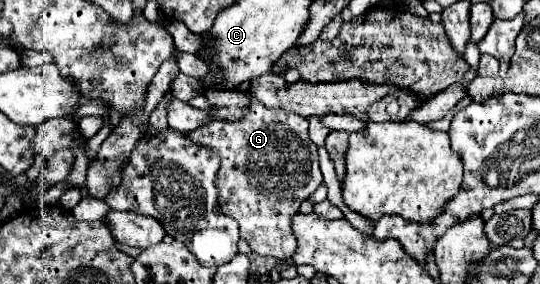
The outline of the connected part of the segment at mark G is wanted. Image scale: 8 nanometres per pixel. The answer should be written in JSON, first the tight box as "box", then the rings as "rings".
{"box":[186,99,322,259],"rings":[[[252,99],[242,119],[214,119],[186,137],[220,153],[222,165],[216,173],[218,207],[238,221],[240,237],[248,241],[252,251],[274,259],[292,257],[298,247],[292,233],[292,217],[298,213],[300,203],[322,183],[318,147],[308,137],[308,119],[292,111],[266,109]]]}

